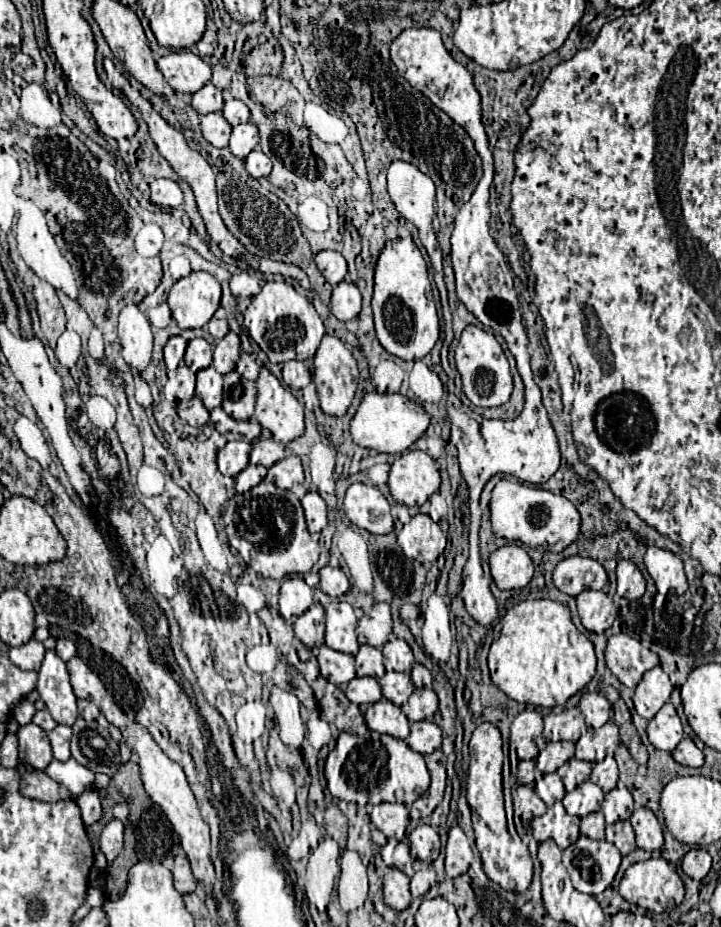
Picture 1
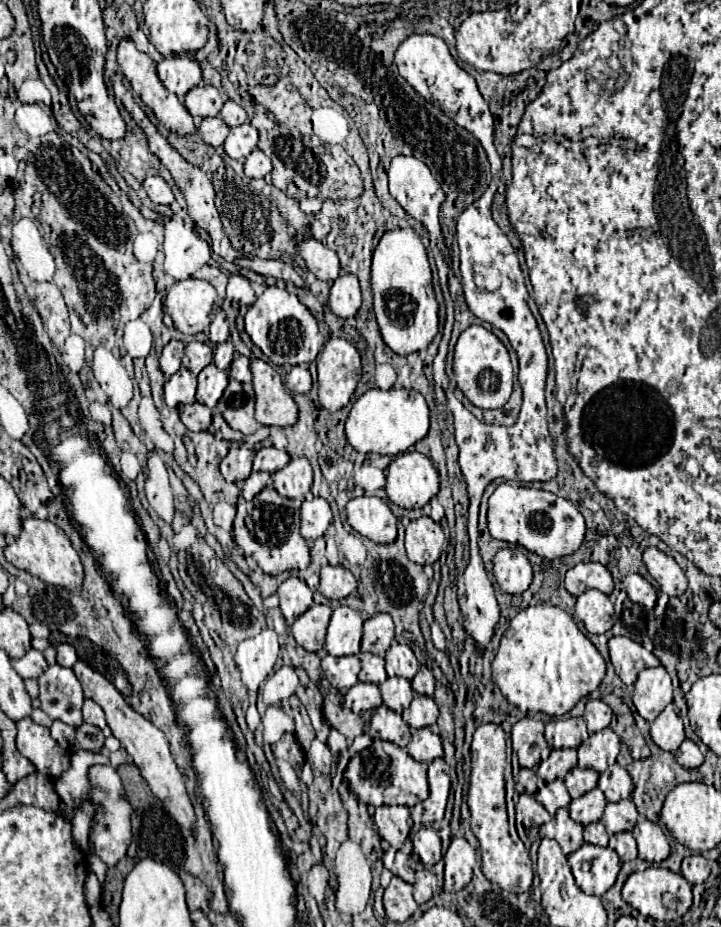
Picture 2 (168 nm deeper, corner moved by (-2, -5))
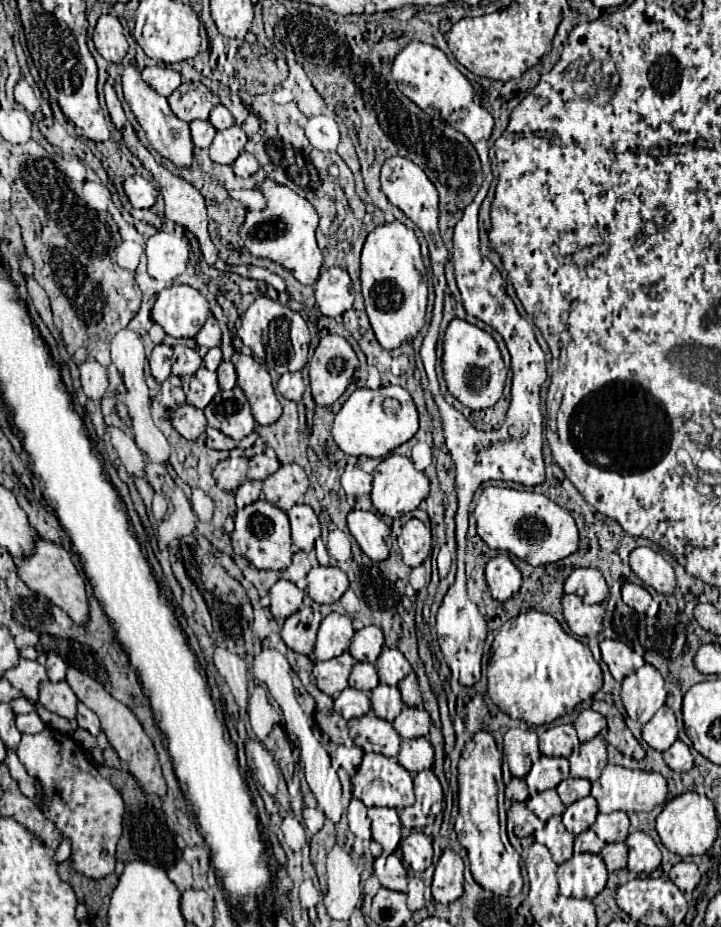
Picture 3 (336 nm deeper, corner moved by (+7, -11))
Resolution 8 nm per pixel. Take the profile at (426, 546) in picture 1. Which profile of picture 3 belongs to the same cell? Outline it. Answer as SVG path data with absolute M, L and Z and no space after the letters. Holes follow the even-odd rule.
M411 518L401 536L397 538L403 562L411 568L423 564L423 560L431 554L431 530L417 518Z

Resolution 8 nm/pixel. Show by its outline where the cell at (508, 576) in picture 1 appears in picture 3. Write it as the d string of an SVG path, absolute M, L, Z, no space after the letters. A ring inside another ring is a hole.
M507 554L495 556L487 562L487 586L495 600L505 602L521 588L521 572Z

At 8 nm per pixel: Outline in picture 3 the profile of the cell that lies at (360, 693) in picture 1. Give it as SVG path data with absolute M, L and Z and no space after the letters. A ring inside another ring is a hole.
M345 688L337 698L335 698L335 712L339 712L345 720L359 718L371 710L369 704L369 694L363 690L355 688Z

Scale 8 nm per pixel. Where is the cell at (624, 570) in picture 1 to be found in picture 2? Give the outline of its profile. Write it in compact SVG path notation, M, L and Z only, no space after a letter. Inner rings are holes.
M630 574L630 576L626 576L624 586L626 586L626 594L632 602L642 604L645 608L654 608L658 594L656 594L656 588L646 578L642 578L640 574Z

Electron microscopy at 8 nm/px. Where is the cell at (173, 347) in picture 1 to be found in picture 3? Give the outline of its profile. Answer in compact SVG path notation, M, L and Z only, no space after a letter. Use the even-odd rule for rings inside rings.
M159 344L153 348L151 358L149 358L149 366L151 366L151 376L157 382L163 382L171 376L171 356L173 356L173 348Z

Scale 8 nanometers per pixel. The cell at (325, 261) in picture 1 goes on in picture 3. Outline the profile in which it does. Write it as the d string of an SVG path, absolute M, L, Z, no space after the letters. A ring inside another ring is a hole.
M271 180L261 182L261 192L267 198L267 208L263 212L247 212L241 226L245 246L253 256L263 256L285 266L301 284L315 284L323 266L323 256L315 242L315 228L319 222L317 212L305 198Z

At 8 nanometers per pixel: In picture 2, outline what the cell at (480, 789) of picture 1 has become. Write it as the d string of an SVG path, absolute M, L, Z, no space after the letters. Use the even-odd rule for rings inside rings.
M482 724L474 732L471 752L471 774L468 788L470 828L480 842L482 872L506 892L526 892L532 884L530 853L518 836L515 826L515 781L506 758L506 733L498 724ZM505 769L505 770L504 770ZM504 778L506 802L504 802ZM506 807L507 814L506 816ZM508 823L509 833L508 834ZM511 836L511 838L510 838Z

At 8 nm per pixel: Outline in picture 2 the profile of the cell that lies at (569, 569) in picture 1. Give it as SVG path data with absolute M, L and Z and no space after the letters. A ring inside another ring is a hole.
M580 562L566 572L566 590L572 596L580 596L588 588L596 588L604 594L610 594L614 590L612 574L606 566L598 562Z

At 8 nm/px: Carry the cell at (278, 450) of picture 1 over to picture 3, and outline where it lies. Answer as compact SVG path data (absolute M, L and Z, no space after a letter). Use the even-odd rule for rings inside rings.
M257 454L249 460L249 478L251 480L265 480L267 476L271 476L273 472L277 472L279 468L279 460L277 458L269 458L265 454Z

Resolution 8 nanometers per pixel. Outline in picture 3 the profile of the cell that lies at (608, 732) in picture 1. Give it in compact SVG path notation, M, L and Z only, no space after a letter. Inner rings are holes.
M595 736L589 742L583 742L571 756L571 776L573 778L585 778L589 782L595 782L603 768L607 766L607 744L601 736Z

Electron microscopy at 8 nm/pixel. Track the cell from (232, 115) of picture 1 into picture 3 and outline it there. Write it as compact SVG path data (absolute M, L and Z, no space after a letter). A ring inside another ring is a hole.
M217 104L217 106L211 110L209 122L211 122L217 130L225 130L225 128L231 128L231 126L235 124L235 118L233 118L233 114L231 114L223 104Z

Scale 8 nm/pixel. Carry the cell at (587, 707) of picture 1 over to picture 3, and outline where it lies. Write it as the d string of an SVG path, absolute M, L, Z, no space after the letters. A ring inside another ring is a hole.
M583 710L575 720L575 730L577 730L581 742L587 742L587 740L595 738L605 726L607 726L605 716L595 712L595 710Z

